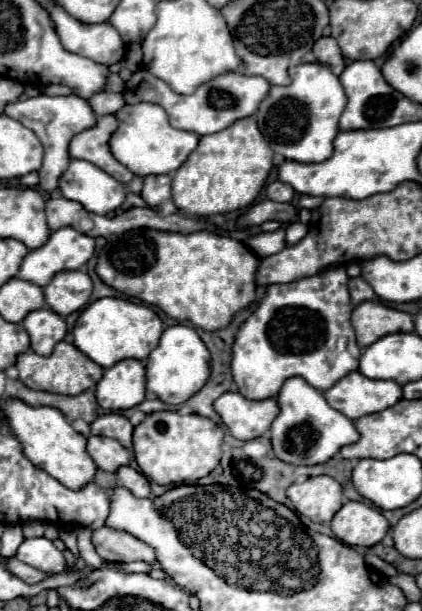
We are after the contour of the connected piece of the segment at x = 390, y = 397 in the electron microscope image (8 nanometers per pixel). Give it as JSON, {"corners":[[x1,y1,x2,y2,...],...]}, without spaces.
{"corners":[[359,371,345,375,323,393,327,403,349,419,383,411,401,399,401,385,395,381,373,381]]}

